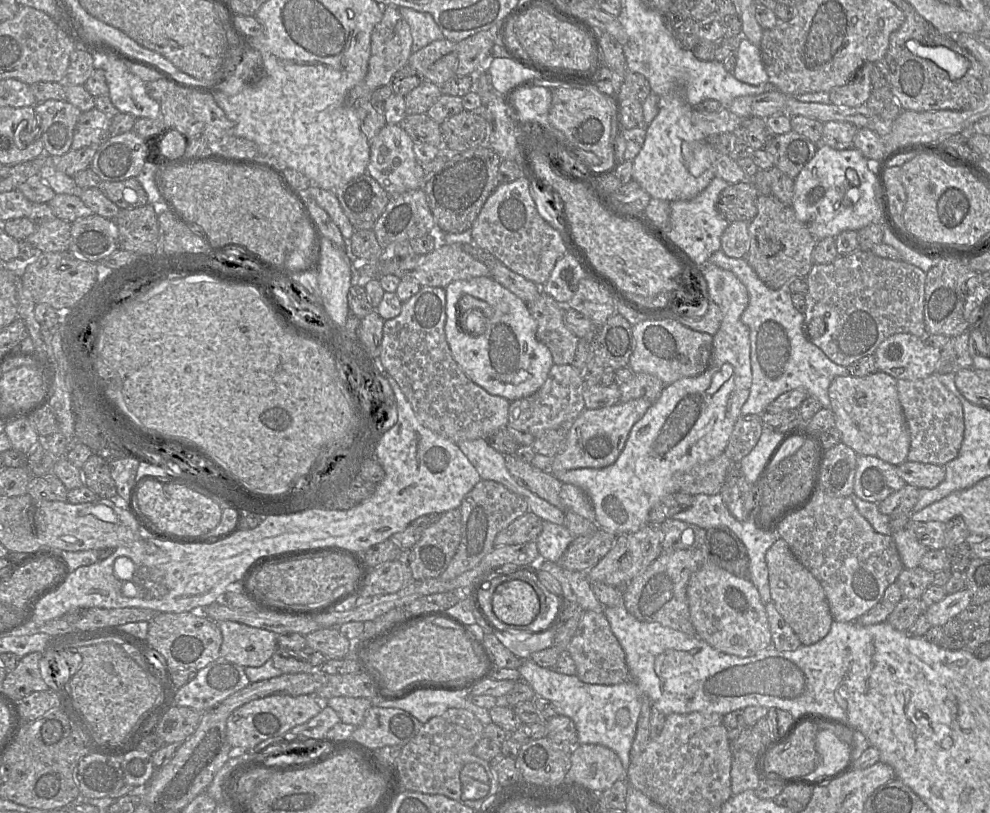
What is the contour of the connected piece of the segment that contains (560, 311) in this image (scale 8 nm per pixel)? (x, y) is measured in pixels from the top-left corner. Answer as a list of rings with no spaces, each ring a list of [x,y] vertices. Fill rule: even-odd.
[[[544,292],[525,303],[537,322],[537,338],[550,350],[554,364],[572,365],[579,338],[564,322],[565,306],[568,303],[559,303]]]

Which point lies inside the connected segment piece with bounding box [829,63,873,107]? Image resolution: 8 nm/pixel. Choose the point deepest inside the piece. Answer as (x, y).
(856, 92)

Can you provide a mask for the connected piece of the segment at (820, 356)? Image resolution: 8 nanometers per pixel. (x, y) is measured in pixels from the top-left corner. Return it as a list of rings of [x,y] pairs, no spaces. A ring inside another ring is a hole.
[[[721,250],[714,252],[708,262],[732,272],[746,287],[749,295],[749,303],[741,320],[750,331],[752,384],[749,396],[741,408],[741,415],[761,416],[778,396],[795,389],[816,398],[822,408],[831,409],[830,384],[838,376],[850,375],[848,368],[832,362],[820,348],[810,342],[804,323],[805,316],[793,305],[787,284],[779,289],[768,287],[746,258],[731,258]]]

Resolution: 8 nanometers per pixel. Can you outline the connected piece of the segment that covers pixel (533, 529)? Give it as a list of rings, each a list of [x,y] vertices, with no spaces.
[[[528,511],[503,529],[495,538],[495,547],[536,541],[543,530],[544,520]]]

